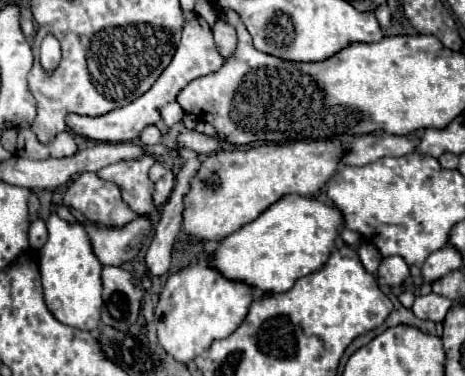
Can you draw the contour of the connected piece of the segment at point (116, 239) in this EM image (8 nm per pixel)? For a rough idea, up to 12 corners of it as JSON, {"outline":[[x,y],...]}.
{"outline":[[153,221],[123,229],[87,225],[103,265],[123,265],[149,243]]}

